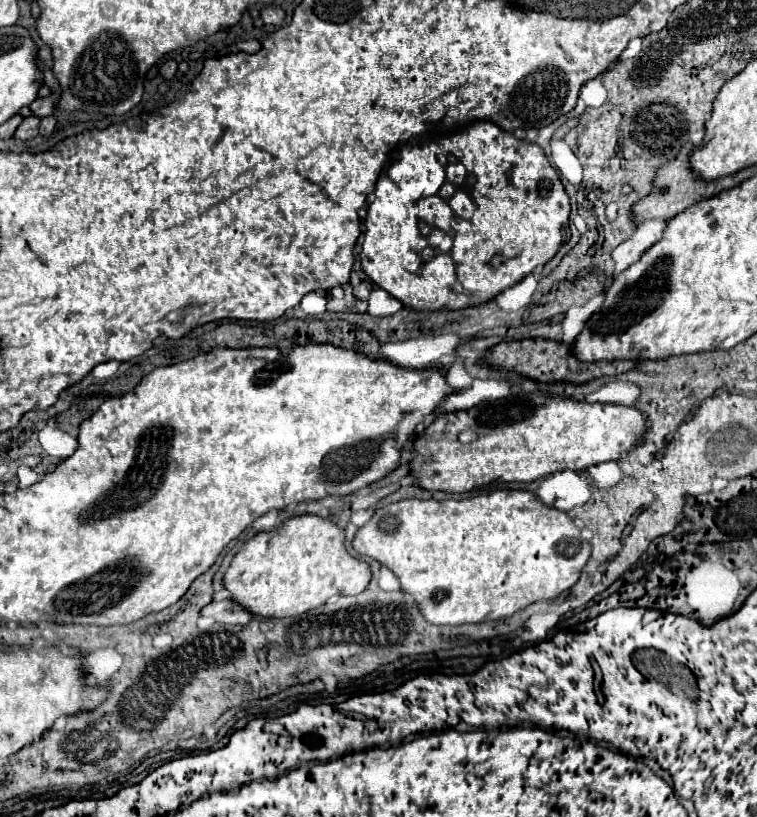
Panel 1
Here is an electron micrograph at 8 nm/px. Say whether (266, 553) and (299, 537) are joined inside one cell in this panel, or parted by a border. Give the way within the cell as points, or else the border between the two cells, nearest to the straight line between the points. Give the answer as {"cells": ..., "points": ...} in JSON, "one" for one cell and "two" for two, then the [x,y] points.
{"cells":"one","points":[[283,548]]}

